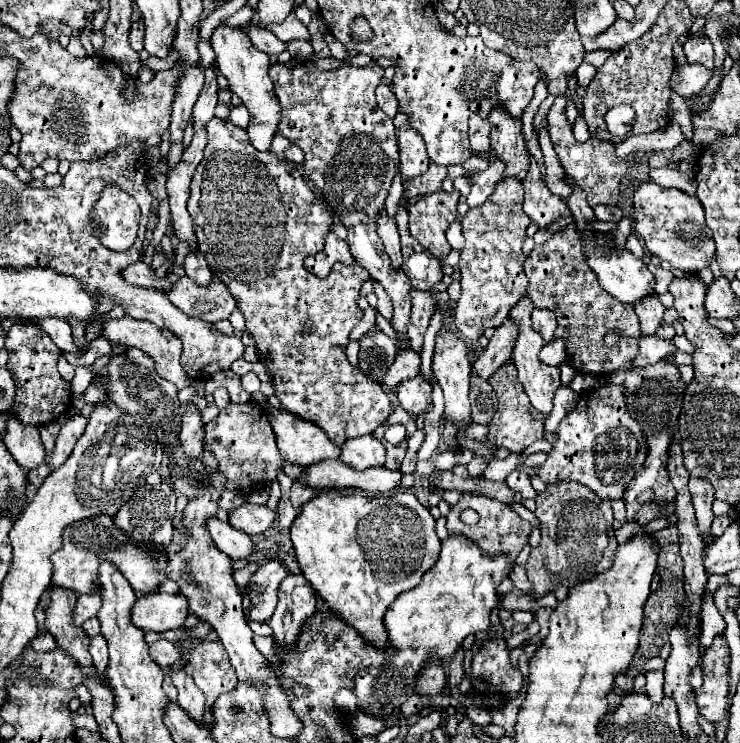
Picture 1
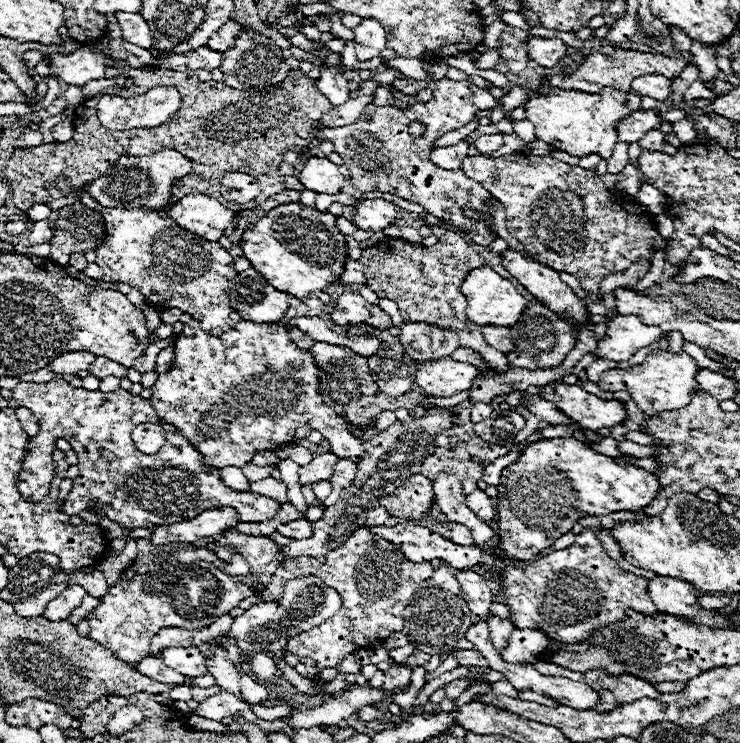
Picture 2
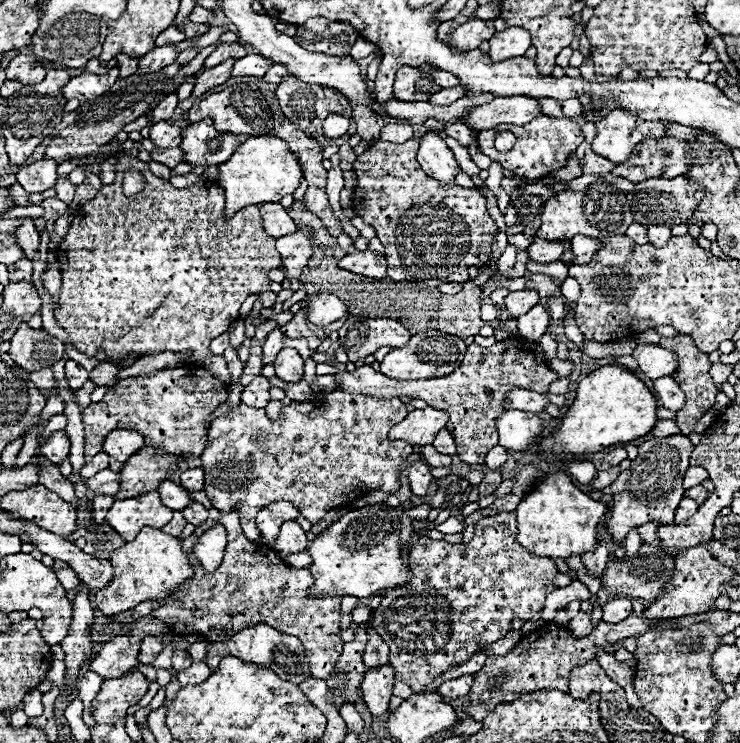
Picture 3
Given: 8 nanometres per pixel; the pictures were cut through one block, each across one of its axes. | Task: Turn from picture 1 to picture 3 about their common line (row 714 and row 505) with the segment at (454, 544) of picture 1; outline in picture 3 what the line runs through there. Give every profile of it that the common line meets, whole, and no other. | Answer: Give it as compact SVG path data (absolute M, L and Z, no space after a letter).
M370 504L344 514L338 522L326 528L314 542L306 546L312 556L310 574L314 584L308 596L356 596L368 598L380 590L404 586L410 580L410 570L400 558L400 522L398 512L386 504Z

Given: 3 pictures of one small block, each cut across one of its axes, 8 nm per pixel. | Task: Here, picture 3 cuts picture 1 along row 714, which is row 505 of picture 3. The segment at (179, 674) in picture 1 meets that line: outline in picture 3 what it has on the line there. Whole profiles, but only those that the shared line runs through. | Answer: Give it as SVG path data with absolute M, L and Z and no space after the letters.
M192 502L186 510L182 510L184 512L184 518L190 522L190 524L194 524L194 526L200 526L202 522L206 522L206 518L208 518L208 510L200 504L200 502Z

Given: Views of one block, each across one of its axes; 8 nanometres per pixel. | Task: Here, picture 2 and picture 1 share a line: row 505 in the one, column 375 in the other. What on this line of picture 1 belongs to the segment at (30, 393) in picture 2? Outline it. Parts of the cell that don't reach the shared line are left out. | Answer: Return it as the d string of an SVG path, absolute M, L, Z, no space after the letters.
M300 58L286 64L272 64L270 78L282 108L278 134L288 138L304 152L304 174L310 184L322 192L322 200L332 206L334 214L348 230L352 256L384 286L392 304L392 326L398 336L406 336L410 316L410 280L390 266L382 240L376 232L376 220L384 208L388 188L400 168L400 148L392 118L382 112L374 98L376 86L384 78L384 68L370 62L368 66L340 66L334 70L310 70Z

